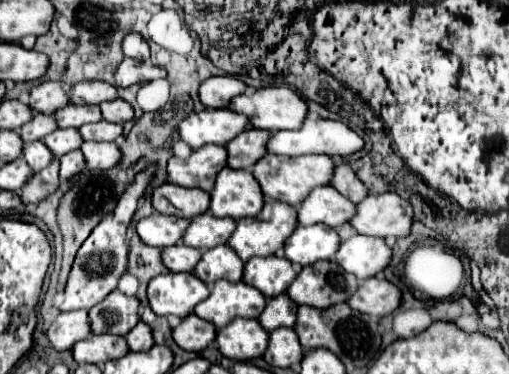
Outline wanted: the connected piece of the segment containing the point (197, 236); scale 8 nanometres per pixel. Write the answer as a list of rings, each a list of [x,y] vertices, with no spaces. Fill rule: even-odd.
[[[202,213],[192,217],[186,233],[182,235],[182,243],[198,249],[210,249],[214,245],[226,243],[226,237],[234,231],[234,219],[230,217],[214,217],[210,213]]]

